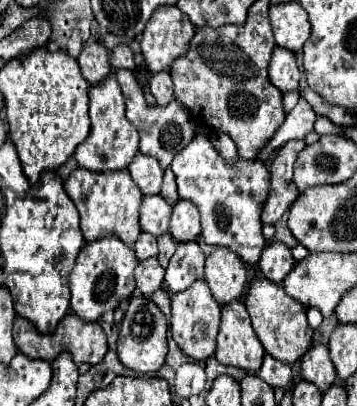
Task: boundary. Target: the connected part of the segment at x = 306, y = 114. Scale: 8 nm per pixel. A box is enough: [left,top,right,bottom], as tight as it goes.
[259,98,317,161]

